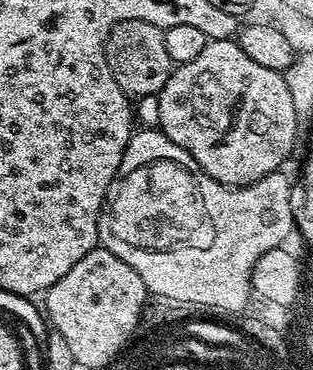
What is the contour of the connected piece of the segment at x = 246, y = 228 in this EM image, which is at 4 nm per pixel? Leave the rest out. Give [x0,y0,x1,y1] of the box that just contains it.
[98,127,294,306]

